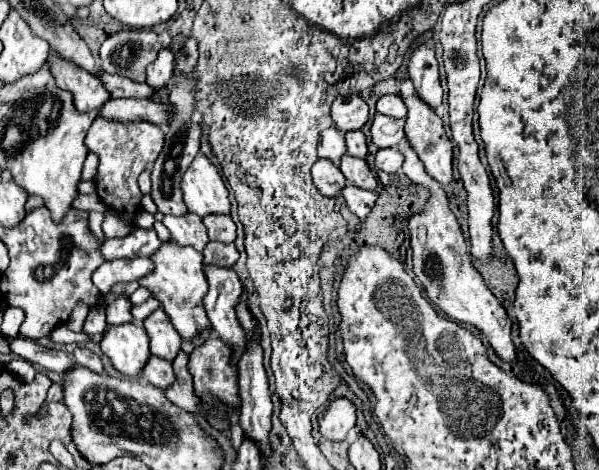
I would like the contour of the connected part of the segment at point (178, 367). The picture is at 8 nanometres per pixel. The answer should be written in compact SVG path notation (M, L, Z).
M180 352L180 354L174 358L174 362L172 362L172 368L174 368L176 380L174 380L174 384L168 386L168 390L164 390L166 398L168 398L172 404L180 406L182 410L186 410L186 412L202 418L202 414L200 414L200 400L198 400L196 394L194 394L192 376L190 376L190 372L188 372L188 354Z

